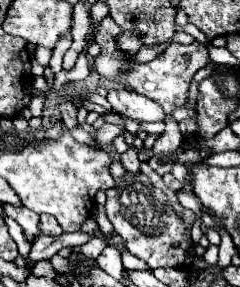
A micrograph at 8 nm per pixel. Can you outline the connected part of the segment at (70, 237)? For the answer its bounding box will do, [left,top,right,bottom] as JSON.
[30,232,94,262]

